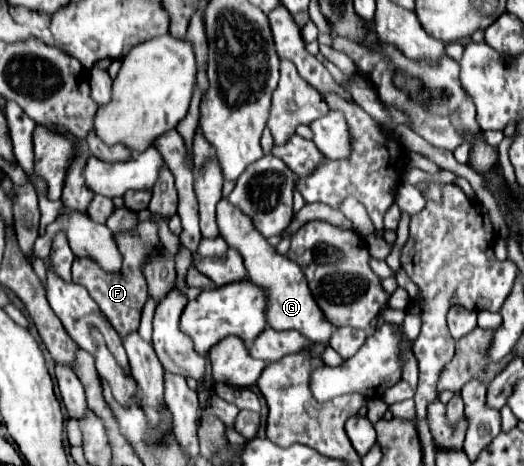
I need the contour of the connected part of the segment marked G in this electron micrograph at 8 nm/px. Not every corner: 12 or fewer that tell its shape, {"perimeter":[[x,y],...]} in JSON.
{"perimeter":[[227,199],[219,235],[269,293],[267,323],[329,345],[301,269]]}

